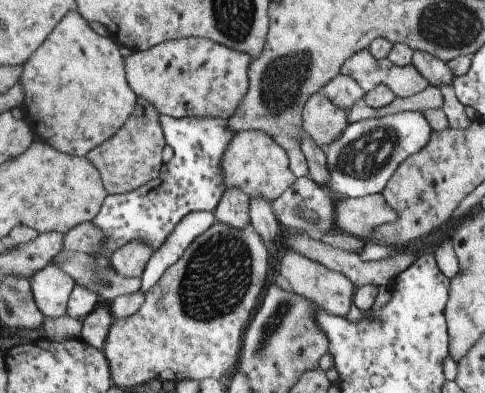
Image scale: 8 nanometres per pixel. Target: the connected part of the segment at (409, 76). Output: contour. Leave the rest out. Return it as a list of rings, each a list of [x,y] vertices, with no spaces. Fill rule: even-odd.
[[[369,49],[360,50],[348,58],[340,73],[354,78],[365,92],[381,83],[386,84],[396,97],[417,94],[429,85],[412,64],[400,67],[389,59],[377,60]]]

